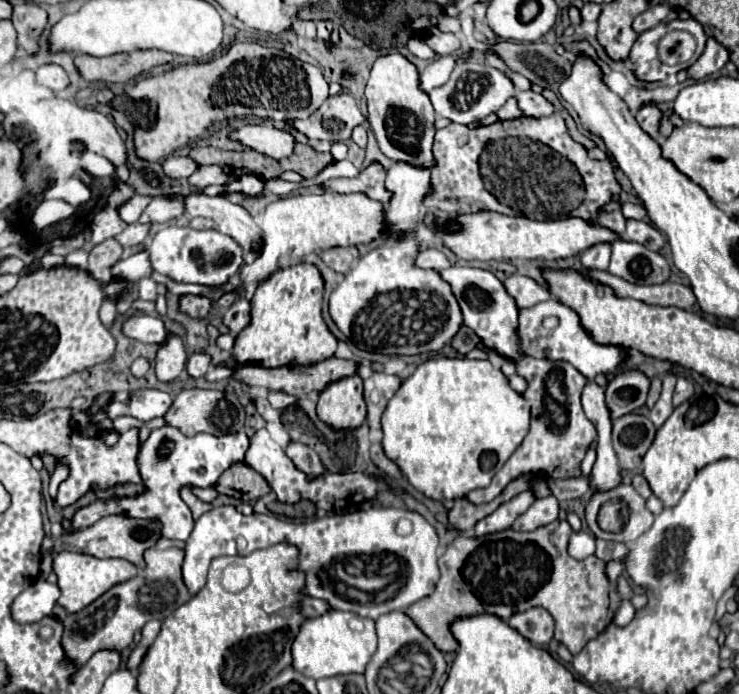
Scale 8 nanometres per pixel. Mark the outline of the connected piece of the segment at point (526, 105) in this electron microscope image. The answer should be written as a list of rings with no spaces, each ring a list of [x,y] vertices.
[[[533,90],[517,94],[517,102],[519,102],[519,108],[523,110],[523,114],[527,114],[527,116],[541,118],[541,116],[551,116],[555,112],[553,104],[549,100],[545,100],[541,94],[535,94]]]

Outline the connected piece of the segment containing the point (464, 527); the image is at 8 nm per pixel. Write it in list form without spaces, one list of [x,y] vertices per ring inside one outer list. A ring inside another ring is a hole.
[[[459,498],[455,502],[455,506],[449,510],[449,524],[453,528],[459,528],[461,532],[471,532],[475,528],[475,524],[485,518],[487,514],[491,514],[497,506],[501,504],[501,498],[489,502],[489,504],[471,504],[467,498]]]

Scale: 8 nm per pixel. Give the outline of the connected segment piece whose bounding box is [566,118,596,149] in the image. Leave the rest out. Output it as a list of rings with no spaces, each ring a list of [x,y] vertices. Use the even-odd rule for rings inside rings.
[[[569,118],[566,119],[566,126],[569,130],[570,136],[575,140],[576,142],[579,142],[582,144],[586,149],[591,149],[593,147],[596,147],[596,143],[592,141],[589,137],[584,136],[577,128],[576,122]]]

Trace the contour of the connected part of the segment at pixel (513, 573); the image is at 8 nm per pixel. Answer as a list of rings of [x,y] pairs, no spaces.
[[[555,520],[543,528],[533,532],[515,532],[511,528],[487,534],[481,538],[457,536],[439,558],[441,578],[431,596],[415,602],[405,612],[413,618],[413,622],[435,642],[441,652],[455,652],[459,642],[451,632],[451,624],[459,618],[469,618],[477,614],[493,614],[501,620],[509,620],[515,612],[525,612],[529,608],[541,606],[555,620],[555,640],[565,644],[571,654],[579,654],[587,640],[593,640],[603,632],[611,622],[611,590],[613,584],[607,578],[607,564],[597,556],[589,556],[585,560],[573,560],[567,554],[567,540],[571,534],[571,526],[567,520]]]

